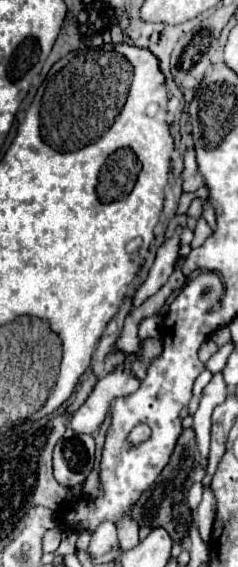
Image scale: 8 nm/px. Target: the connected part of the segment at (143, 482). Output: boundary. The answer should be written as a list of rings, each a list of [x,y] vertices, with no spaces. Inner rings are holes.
[[[167,324],[165,326],[165,336],[163,336],[163,354],[165,360],[155,360],[153,366],[161,370],[161,374],[151,374],[147,372],[147,378],[141,382],[139,390],[125,396],[117,398],[111,406],[111,426],[107,430],[107,440],[105,440],[105,450],[103,450],[103,460],[101,460],[101,488],[103,496],[93,500],[93,502],[71,502],[69,510],[61,512],[61,522],[67,528],[73,530],[95,530],[99,522],[111,520],[117,522],[127,508],[137,502],[137,498],[155,482],[155,478],[161,474],[165,464],[169,462],[169,456],[173,452],[173,446],[181,434],[181,410],[189,404],[191,400],[191,388],[195,378],[205,370],[203,362],[197,356],[199,346],[215,332],[215,328],[209,330],[177,330],[177,324]],[[137,424],[149,424],[151,426],[151,438],[139,446],[129,446],[127,444],[127,434],[133,426]]]

